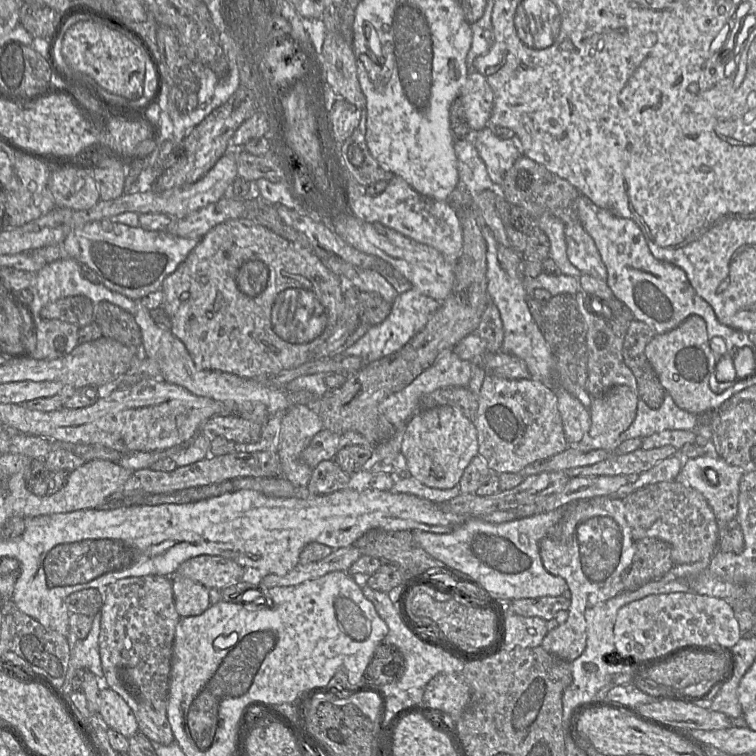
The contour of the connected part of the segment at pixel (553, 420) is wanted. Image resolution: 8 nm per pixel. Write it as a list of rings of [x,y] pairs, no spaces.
[[[485,375],[479,396],[474,425],[477,429],[478,455],[482,456],[492,473],[519,473],[527,465],[566,450],[569,446],[558,410],[555,391],[540,381],[505,379]]]

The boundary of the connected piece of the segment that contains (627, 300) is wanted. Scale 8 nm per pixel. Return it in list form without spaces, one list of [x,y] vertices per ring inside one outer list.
[[[580,195],[577,201],[579,221],[586,232],[593,238],[600,256],[607,268],[607,284],[611,288],[615,298],[622,301],[633,313],[636,320],[642,321],[649,325],[656,334],[666,333],[677,326],[691,315],[702,317],[707,325],[709,342],[711,338],[719,338],[725,343],[727,353],[718,354],[716,366],[725,357],[732,355],[730,372],[733,370],[733,355],[743,347],[754,350],[755,346],[751,342],[748,333],[737,330],[722,324],[711,305],[697,294],[691,283],[689,282],[685,272],[680,267],[656,259],[649,250],[645,237],[639,226],[630,219],[623,218],[608,209],[600,208],[594,205],[586,196]]]

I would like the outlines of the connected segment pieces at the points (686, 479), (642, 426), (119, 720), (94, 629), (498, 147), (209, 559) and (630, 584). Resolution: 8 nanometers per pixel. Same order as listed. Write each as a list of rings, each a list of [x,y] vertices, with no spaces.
[[[707,454],[686,460],[675,481],[697,490],[705,497],[714,512],[718,528],[721,531],[728,521],[737,516],[739,485],[745,473],[742,468],[727,463],[720,456]]]
[[[666,391],[661,406],[652,409],[639,398],[637,413],[633,423],[620,434],[620,442],[635,437],[645,438],[664,430],[694,430],[699,417],[679,408]]]
[[[110,687],[99,692],[99,716],[102,722],[127,739],[136,734],[137,720],[123,698]]]
[[[98,612],[93,617],[91,630],[85,639],[80,640],[71,637],[70,631],[69,631],[69,636],[65,636],[68,638],[70,644],[70,660],[69,660],[68,670],[66,673],[65,680],[72,681],[74,673],[77,669],[88,669],[96,677],[99,678],[101,676],[104,676],[102,665],[101,665],[100,653],[99,653],[100,621],[101,621],[101,614],[100,612]]]
[[[491,125],[473,132],[473,144],[486,165],[490,179],[497,187],[501,186],[514,162],[522,155],[519,144],[514,139],[499,138]]]
[[[199,555],[179,565],[174,575],[190,578],[207,588],[222,589],[239,582],[244,567],[222,556]]]
[[[655,537],[635,541],[635,555],[631,564],[621,575],[625,591],[634,591],[641,586],[666,576],[674,563],[669,543]]]

